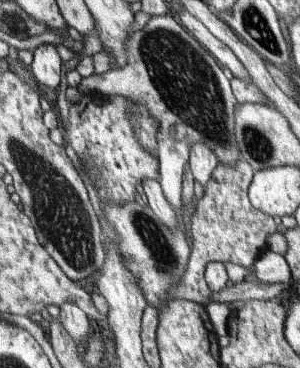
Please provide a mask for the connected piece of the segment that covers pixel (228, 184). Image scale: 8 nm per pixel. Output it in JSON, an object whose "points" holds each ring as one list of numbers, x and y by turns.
{"points":[[241,158,234,165,223,165,219,162,211,175,211,180,203,187,204,194,195,203,191,215,192,252,186,275,169,297,187,299,203,307,209,303,210,289,204,277,204,268,210,261,229,262,243,267,250,267,265,249,266,237,280,230,276,218,255,209,250,204,248,188,255,170]]}

